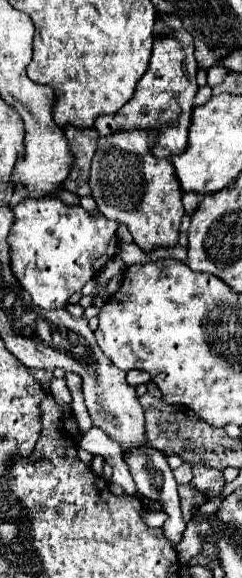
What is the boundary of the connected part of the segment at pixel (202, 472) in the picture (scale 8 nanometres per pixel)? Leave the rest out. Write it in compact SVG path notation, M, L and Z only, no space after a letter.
M198 464L198 466L192 468L192 472L194 472L194 478L192 478L192 486L194 488L208 492L210 498L214 498L214 496L220 494L220 490L224 486L224 476L222 476L220 470L206 468L206 466Z

